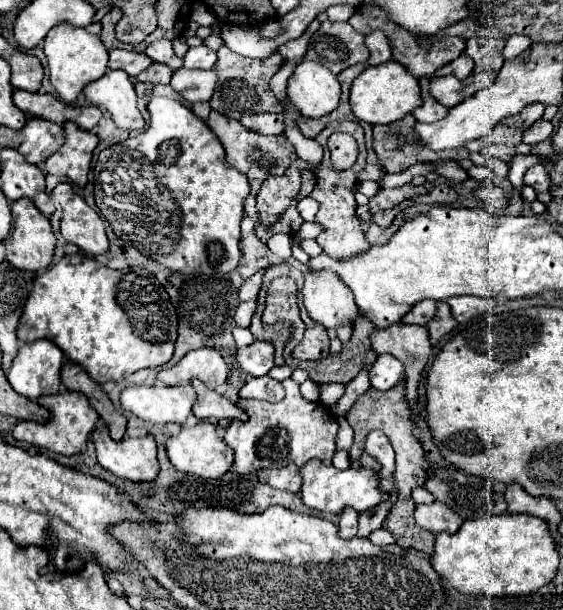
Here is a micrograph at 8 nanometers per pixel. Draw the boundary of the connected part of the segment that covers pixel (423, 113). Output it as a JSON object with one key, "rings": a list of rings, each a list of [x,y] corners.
{"rings":[[[420,78],[420,88],[422,88],[422,104],[412,112],[412,116],[418,122],[436,122],[440,118],[444,118],[444,114],[448,112],[446,106],[442,106],[440,102],[436,102],[430,92],[428,92],[428,78]]]}

